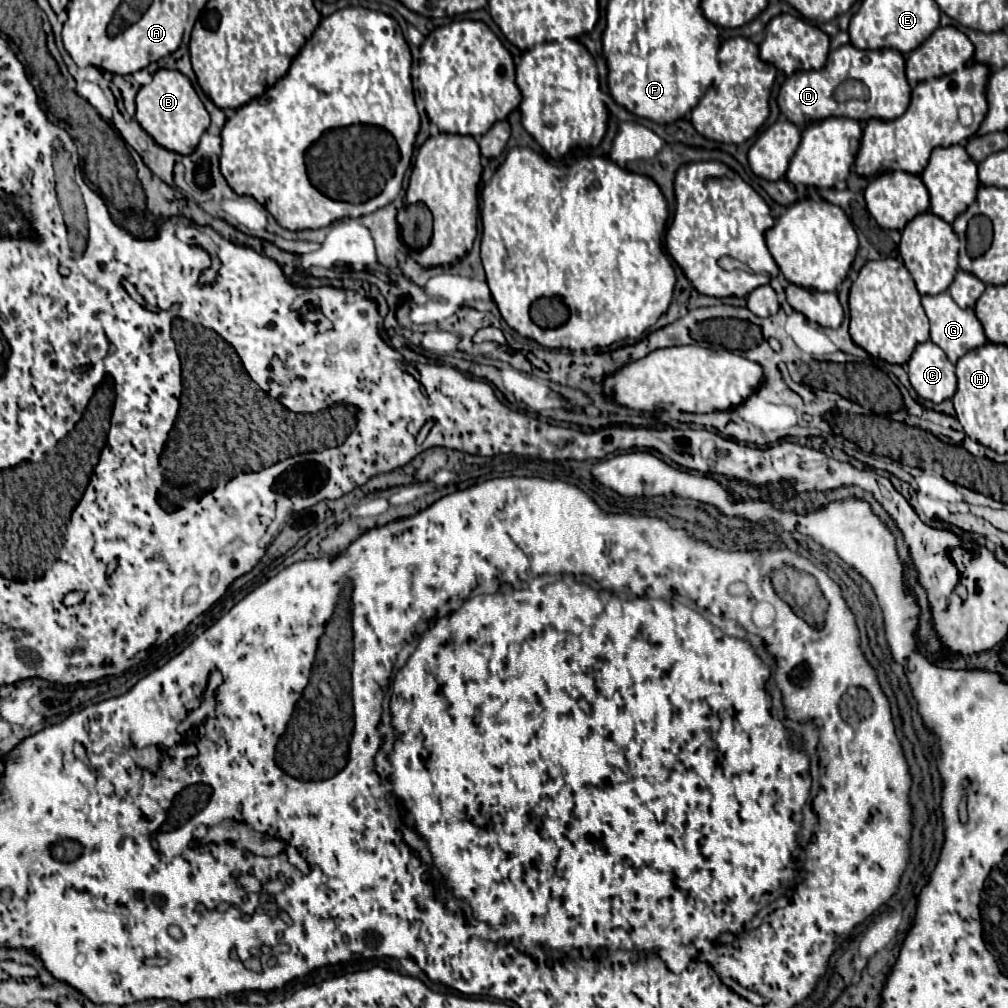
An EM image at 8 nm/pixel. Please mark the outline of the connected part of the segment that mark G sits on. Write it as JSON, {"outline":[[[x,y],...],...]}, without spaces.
{"outline":[[[941,292],[937,296],[923,296],[923,308],[931,322],[931,340],[947,354],[947,358],[955,364],[965,352],[979,348],[987,342],[987,336],[983,332],[981,322],[977,320],[975,312],[971,308],[959,308],[955,300],[949,296],[949,292]]]}

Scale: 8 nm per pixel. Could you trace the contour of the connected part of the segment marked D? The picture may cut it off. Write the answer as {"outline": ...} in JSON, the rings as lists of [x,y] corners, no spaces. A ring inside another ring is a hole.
{"outline":[[[853,44],[839,46],[837,50],[829,52],[829,60],[821,70],[809,70],[809,72],[795,72],[785,80],[785,84],[779,90],[779,108],[787,116],[789,122],[797,126],[805,126],[805,122],[825,120],[831,116],[845,116],[859,122],[867,122],[869,118],[881,118],[881,120],[893,120],[895,116],[901,116],[907,110],[907,104],[911,100],[911,86],[905,78],[905,56],[897,50],[883,48],[883,50],[859,50]],[[847,80],[859,80],[869,90],[867,100],[845,100],[837,102],[835,88],[841,82]]]}

